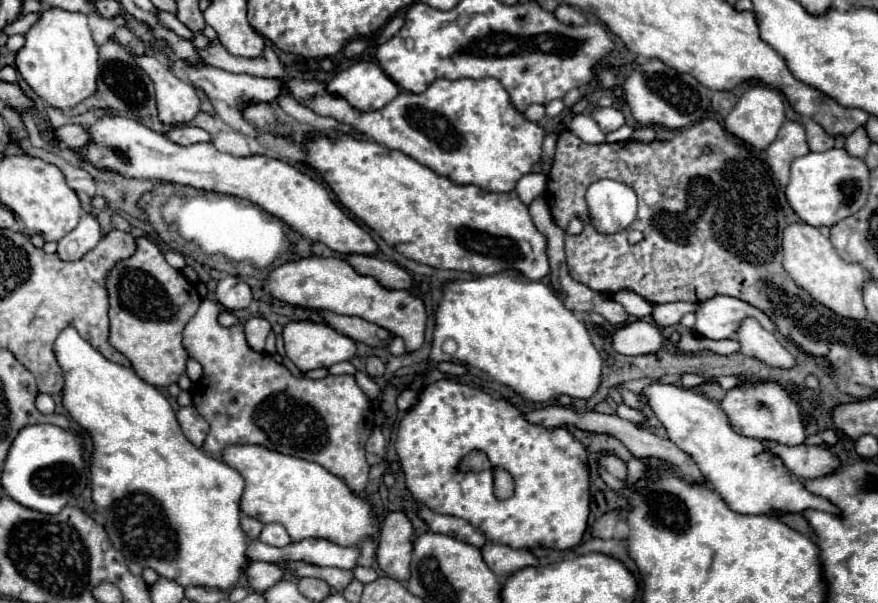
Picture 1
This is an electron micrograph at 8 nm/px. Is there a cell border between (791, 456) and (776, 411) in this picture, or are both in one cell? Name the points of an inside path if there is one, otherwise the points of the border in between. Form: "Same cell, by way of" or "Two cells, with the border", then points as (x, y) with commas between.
Two cells, with the border (766, 441), (776, 442), (777, 444), (784, 444), (785, 446), (792, 447), (800, 446), (804, 443)

